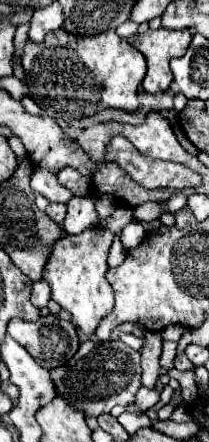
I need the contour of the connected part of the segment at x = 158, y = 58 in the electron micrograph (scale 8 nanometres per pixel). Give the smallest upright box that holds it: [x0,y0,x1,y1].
[129,29,191,93]

